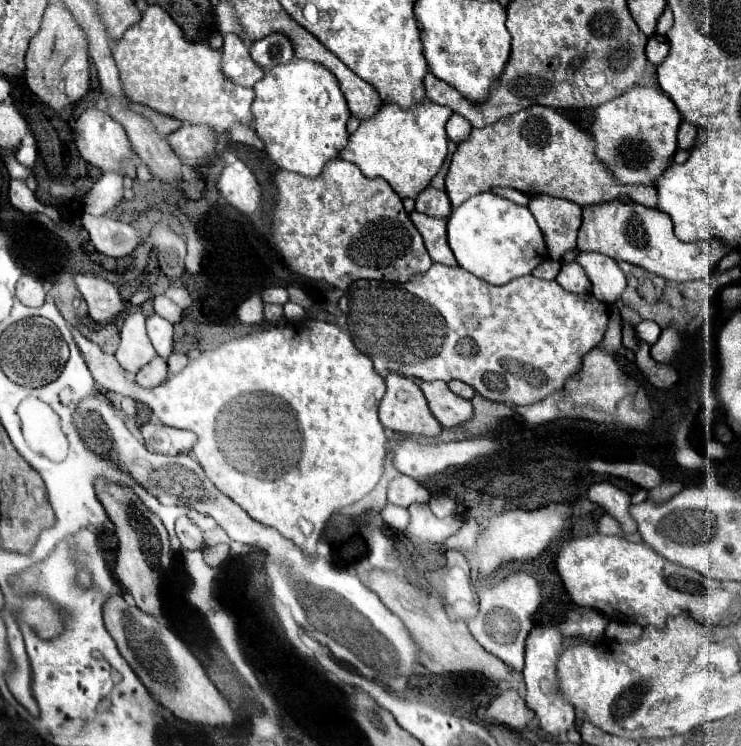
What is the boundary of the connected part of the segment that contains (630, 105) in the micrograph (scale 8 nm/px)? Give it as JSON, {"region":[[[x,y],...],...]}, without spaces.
{"region":[[[633,86],[617,98],[593,110],[589,134],[595,140],[595,154],[613,174],[617,184],[655,186],[677,152],[677,130],[681,114],[675,104],[657,88]]]}

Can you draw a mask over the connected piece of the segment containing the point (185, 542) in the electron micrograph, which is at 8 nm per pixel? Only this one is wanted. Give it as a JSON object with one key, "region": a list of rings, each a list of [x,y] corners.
{"region":[[[181,516],[175,522],[175,532],[183,550],[201,550],[205,548],[205,538],[199,526],[195,526],[187,516]]]}

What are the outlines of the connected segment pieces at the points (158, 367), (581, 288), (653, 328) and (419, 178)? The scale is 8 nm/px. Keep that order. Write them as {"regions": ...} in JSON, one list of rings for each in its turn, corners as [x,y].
{"regions":[[[[155,356],[147,366],[143,366],[137,372],[137,384],[143,388],[159,386],[167,378],[167,360],[161,356]]],[[[577,262],[563,264],[563,266],[561,266],[561,272],[559,272],[559,276],[557,276],[555,280],[557,280],[565,290],[575,292],[575,294],[591,292],[591,280],[589,280],[589,276],[585,274],[583,266],[579,266]]],[[[641,322],[635,330],[635,338],[643,344],[649,344],[653,346],[657,340],[659,340],[659,334],[661,334],[661,328],[655,324],[655,322]]],[[[425,100],[413,108],[403,110],[397,104],[383,104],[375,116],[363,120],[359,128],[349,134],[347,146],[339,152],[343,160],[349,160],[361,168],[367,178],[383,178],[401,198],[415,198],[433,176],[439,172],[447,158],[447,132],[445,124],[453,110],[437,102]]]]}

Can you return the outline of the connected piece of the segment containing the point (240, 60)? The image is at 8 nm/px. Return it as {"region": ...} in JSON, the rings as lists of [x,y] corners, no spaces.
{"region":[[[223,34],[221,72],[239,86],[253,88],[263,78],[263,70],[253,62],[247,44],[237,34]]]}

